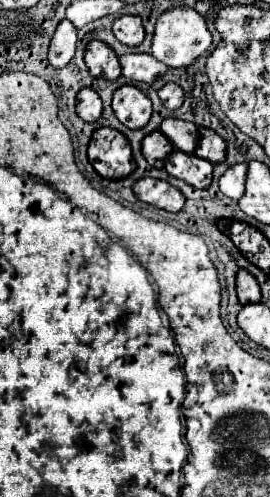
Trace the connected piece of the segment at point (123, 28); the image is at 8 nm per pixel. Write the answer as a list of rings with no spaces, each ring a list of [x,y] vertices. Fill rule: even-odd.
[[[120,16],[112,26],[114,36],[128,46],[138,46],[144,40],[144,26],[138,16]]]

